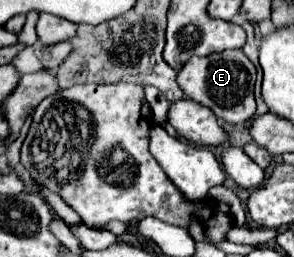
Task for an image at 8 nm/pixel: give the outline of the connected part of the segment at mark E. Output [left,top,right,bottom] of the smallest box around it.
[177,50,255,124]

